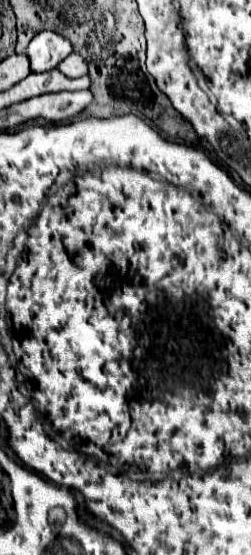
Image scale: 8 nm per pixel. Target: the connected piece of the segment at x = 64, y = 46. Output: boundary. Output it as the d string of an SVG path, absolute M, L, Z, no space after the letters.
M49 30L39 32L27 46L31 72L53 70L71 52L73 52L73 46L63 36L57 36L55 32L49 32Z

